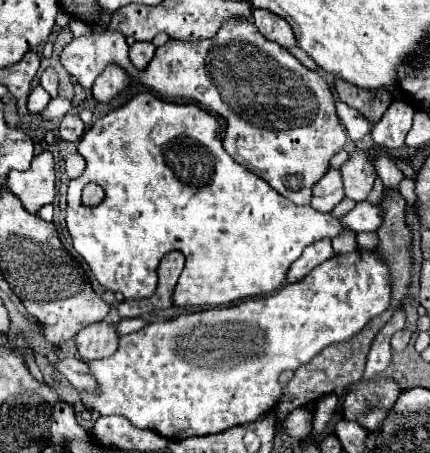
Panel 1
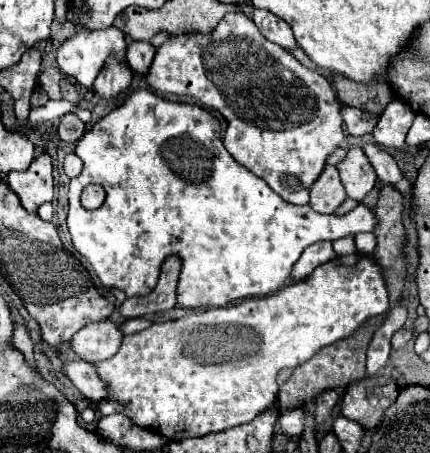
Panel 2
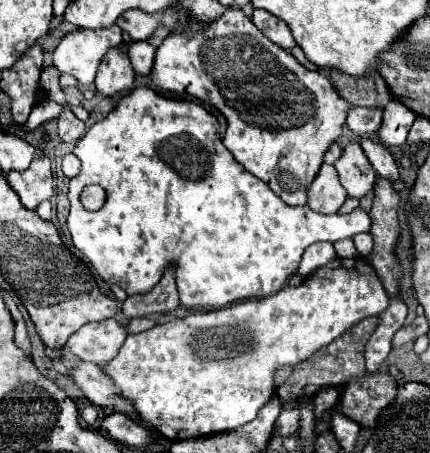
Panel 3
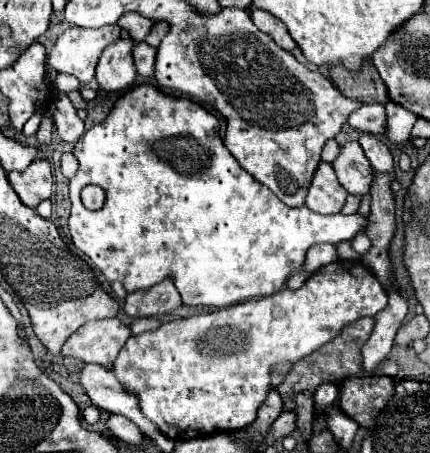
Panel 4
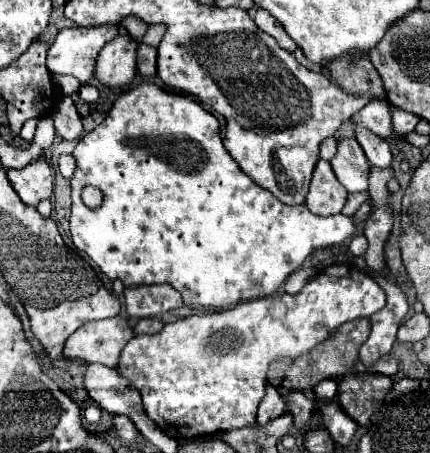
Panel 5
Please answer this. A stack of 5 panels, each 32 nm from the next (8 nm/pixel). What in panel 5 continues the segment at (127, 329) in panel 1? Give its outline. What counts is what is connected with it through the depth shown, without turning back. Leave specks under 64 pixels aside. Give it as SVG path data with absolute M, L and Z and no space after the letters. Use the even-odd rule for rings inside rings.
M142 318L142 320L136 322L134 332L136 334L152 334L152 332L158 332L162 326L164 324L160 320L156 320L156 318Z

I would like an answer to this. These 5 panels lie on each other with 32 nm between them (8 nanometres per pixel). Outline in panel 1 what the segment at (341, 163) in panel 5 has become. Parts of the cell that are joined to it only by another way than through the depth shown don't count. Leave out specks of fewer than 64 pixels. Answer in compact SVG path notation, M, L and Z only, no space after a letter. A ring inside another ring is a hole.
M350 152L348 164L342 166L342 178L344 178L344 192L354 202L364 200L374 184L376 168L366 156L366 152Z

